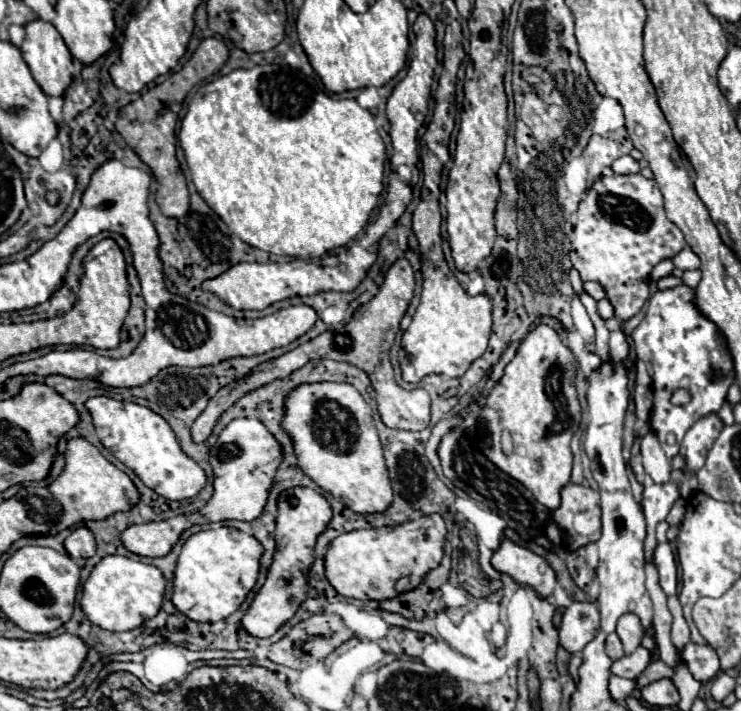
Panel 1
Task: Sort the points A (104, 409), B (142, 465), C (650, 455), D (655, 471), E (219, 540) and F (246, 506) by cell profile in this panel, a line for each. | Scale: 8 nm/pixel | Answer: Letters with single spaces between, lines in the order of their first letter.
A B
C D
E
F

